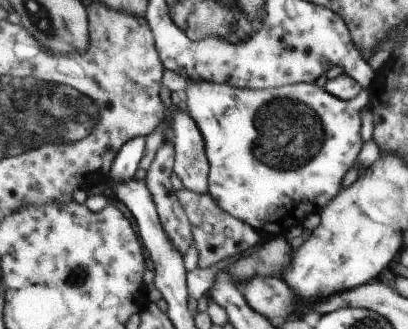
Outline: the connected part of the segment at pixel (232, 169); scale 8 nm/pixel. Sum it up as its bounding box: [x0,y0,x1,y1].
[181,81,370,240]

